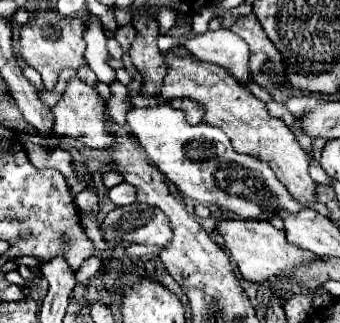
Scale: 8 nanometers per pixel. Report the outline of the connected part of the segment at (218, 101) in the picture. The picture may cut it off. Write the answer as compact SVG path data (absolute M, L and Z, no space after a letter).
M172 46L170 50L162 52L164 64L166 64L166 76L162 80L160 96L164 100L190 98L202 104L204 106L202 122L222 128L226 136L230 136L236 152L254 156L258 160L266 160L274 170L276 178L288 188L288 192L296 202L314 206L318 202L316 200L318 182L314 182L308 172L312 152L304 150L296 140L296 134L286 126L286 122L270 116L270 112L266 110L266 104L258 100L252 92L248 92L242 84L238 84L236 78L228 76L224 68L216 68L214 64L202 62L194 56L178 56L176 54L178 48L180 46Z

